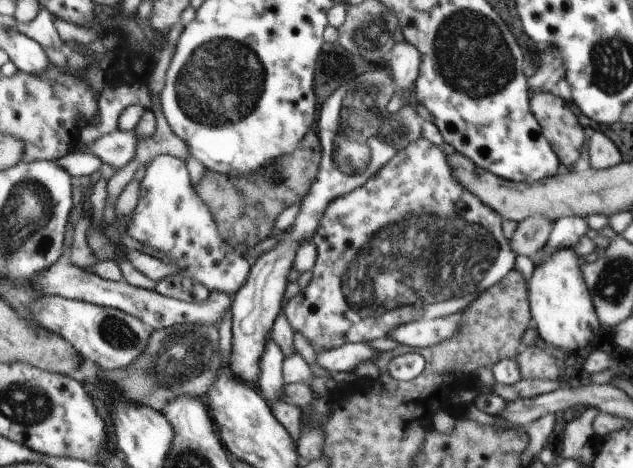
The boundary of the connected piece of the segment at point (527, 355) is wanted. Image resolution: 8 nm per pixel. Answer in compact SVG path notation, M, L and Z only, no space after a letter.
M535 345L522 346L514 360L522 379L540 378L540 380L556 381L558 378L558 366L554 364L554 358Z

